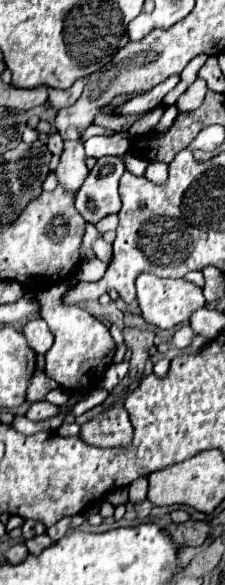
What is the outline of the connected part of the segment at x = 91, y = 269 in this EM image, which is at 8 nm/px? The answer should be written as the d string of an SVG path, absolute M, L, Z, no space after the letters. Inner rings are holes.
M94 258L94 260L90 260L90 262L80 264L80 268L78 268L78 278L80 278L82 282L96 282L96 280L100 280L100 278L104 276L106 268L108 268L108 266L106 266L104 262L100 262L98 258Z

